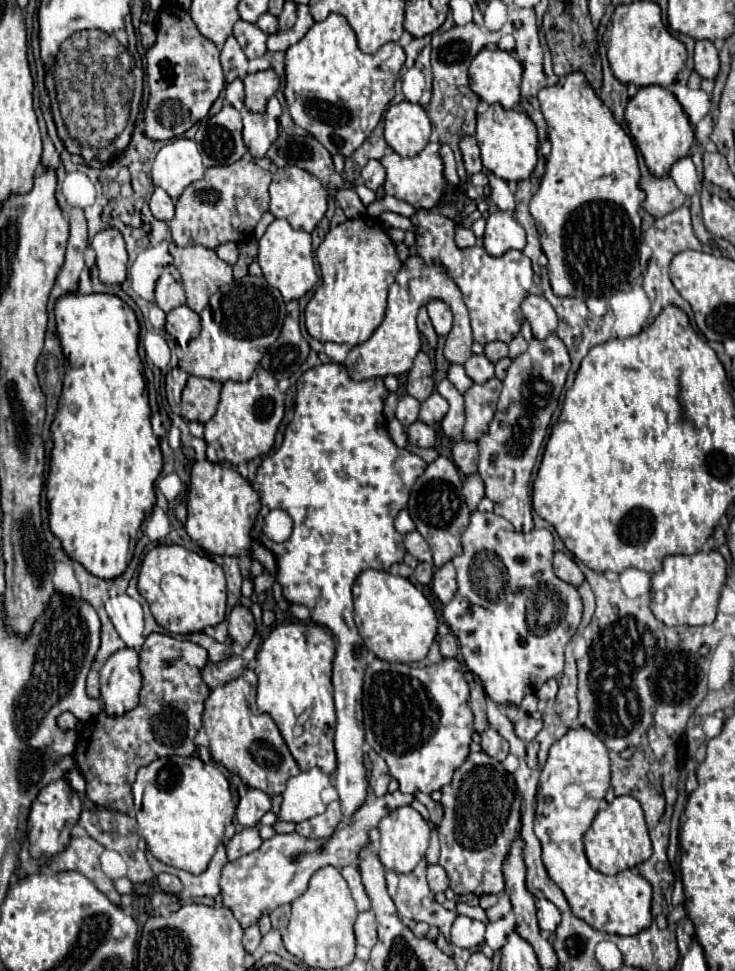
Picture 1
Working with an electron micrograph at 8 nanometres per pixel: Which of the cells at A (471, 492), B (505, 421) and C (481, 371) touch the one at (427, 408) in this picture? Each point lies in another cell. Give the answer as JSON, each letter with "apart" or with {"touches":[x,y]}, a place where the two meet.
{"A":"apart","B":"apart","C":"apart"}

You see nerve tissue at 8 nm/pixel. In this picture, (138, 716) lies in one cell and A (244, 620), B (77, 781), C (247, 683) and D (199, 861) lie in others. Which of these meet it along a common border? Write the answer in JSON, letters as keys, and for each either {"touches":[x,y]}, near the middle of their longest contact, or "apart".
{"A":"apart","B":{"touches":[84,779]},"C":{"touches":[203,708]},"D":{"touches":[146,765]}}

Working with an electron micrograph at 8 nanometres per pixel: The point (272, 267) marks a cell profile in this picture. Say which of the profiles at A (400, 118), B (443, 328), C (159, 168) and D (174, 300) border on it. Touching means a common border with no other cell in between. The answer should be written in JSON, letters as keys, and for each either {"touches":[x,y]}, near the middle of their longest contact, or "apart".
{"A":"apart","B":"apart","C":"apart","D":"apart"}

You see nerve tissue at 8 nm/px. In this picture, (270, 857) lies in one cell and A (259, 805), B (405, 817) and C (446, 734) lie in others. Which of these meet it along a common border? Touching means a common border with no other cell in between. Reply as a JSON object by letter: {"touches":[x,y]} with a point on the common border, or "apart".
{"A":"apart","B":{"touches":[391,812]},"C":{"touches":[406,793]}}

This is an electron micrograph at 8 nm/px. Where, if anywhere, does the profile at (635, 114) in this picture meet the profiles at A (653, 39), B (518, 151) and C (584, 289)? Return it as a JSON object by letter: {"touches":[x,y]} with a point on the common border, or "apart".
{"A":{"touches":[654,84]},"B":"apart","C":{"touches":[634,143]}}

